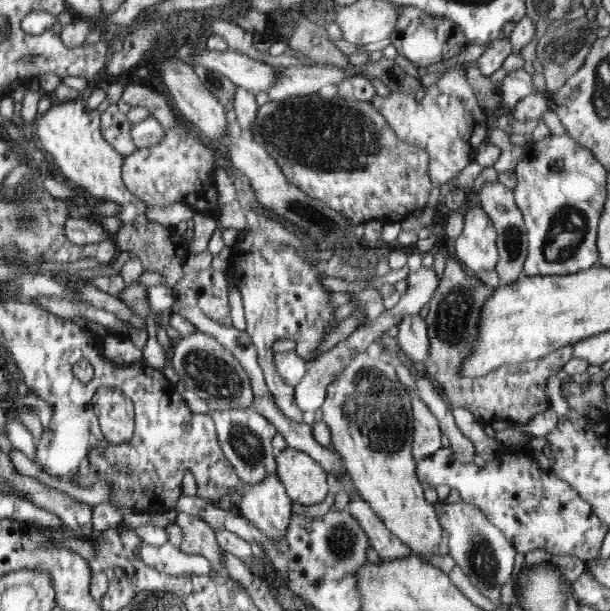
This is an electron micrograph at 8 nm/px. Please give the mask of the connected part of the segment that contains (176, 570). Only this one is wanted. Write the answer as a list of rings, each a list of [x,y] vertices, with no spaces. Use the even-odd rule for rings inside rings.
[[[170,542],[161,545],[141,543],[141,547],[137,549],[137,556],[147,566],[158,571],[160,576],[179,576],[189,573],[209,575],[213,570],[213,564],[205,556],[181,552],[180,548]]]

